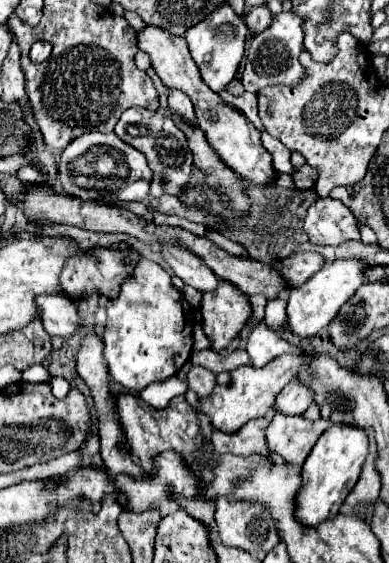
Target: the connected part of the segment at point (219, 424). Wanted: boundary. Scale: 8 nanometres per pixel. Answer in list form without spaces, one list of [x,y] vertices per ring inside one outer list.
[[[282,355],[282,359],[274,359],[274,363],[268,363],[262,369],[238,367],[230,373],[230,381],[226,385],[216,385],[208,397],[198,399],[194,391],[188,391],[186,401],[208,419],[212,429],[222,433],[236,433],[244,423],[264,417],[272,409],[278,391],[282,391],[282,387],[288,385],[290,379],[298,375],[300,367],[306,367],[306,363],[310,363],[308,355]]]

